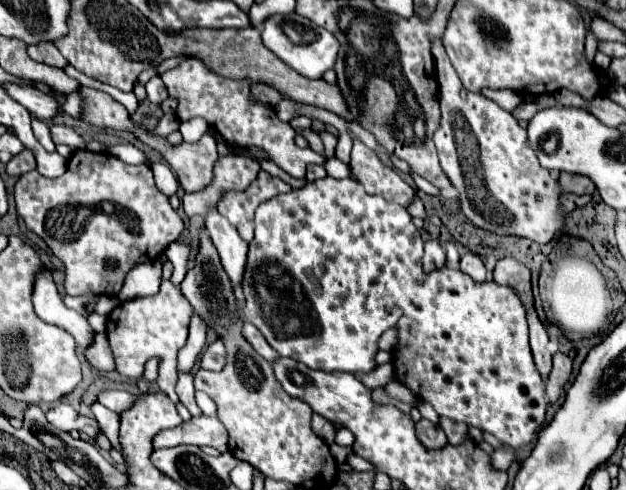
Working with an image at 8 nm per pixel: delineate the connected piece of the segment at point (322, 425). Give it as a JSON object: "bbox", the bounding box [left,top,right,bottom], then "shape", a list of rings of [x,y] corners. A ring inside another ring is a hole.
{"bbox":[313,415,335,445],"shape":[[[313,415],[313,431],[325,439],[329,445],[333,443],[333,431],[335,431],[335,425],[325,421],[325,417],[319,417],[319,415]]]}

